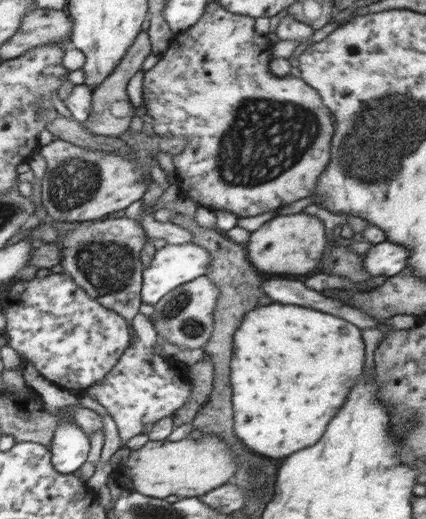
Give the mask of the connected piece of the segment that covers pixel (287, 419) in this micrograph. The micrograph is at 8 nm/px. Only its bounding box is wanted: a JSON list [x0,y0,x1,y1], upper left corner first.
[233,303,363,457]

